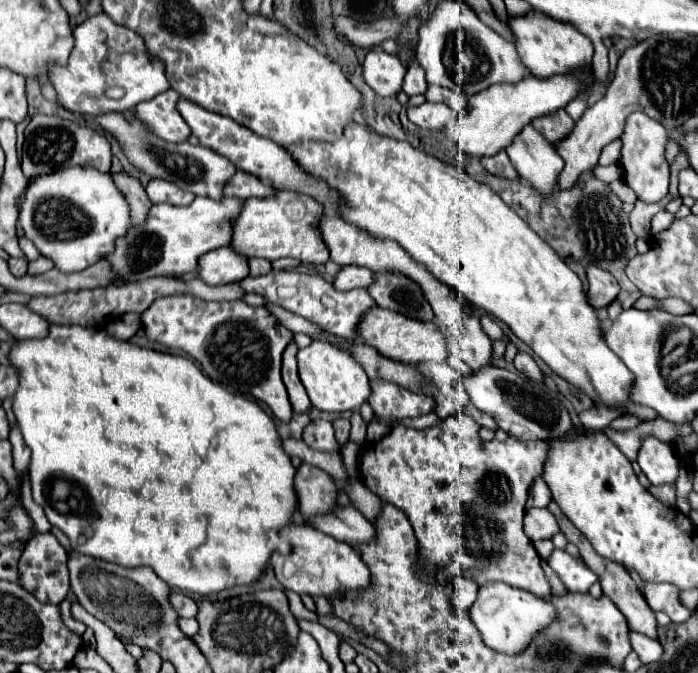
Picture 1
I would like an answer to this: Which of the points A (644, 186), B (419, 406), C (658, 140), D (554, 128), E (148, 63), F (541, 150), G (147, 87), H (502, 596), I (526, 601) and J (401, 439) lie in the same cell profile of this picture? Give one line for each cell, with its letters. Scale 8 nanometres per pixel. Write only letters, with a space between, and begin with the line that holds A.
A C
B
D
E G
F
H I
J

